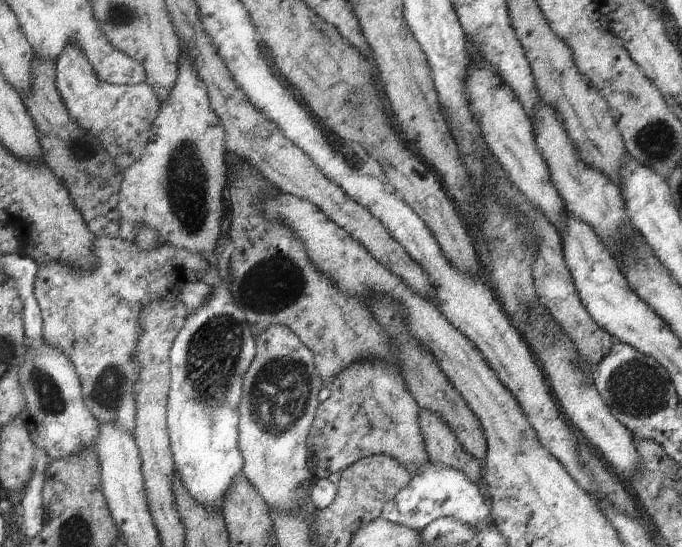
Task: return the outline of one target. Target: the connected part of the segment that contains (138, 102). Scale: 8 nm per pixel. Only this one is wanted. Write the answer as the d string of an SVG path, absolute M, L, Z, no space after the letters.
M73 41L59 54L56 62L55 83L63 98L64 106L68 109L70 116L91 136L100 141L106 152L112 157L115 167L122 172L131 164L134 164L142 156L145 146L151 135L151 126L158 116L161 102L154 94L152 87L147 82L135 85L112 85L100 80L93 71L90 61L84 56Z

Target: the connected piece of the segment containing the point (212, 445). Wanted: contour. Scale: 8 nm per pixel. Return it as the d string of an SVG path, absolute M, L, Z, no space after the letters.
M229 272L204 306L192 312L174 339L169 352L170 390L167 396L167 425L169 443L175 470L179 478L199 505L207 509L218 508L221 512L222 498L232 484L233 478L243 467L242 453L238 446L239 404L243 391L243 378L254 357L257 342L246 322L244 311L234 304L229 291Z

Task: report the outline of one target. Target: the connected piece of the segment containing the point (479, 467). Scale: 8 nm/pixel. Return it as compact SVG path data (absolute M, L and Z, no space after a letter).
M426 409L419 411L419 419L429 462L455 468L472 482L478 482L483 472L483 464L462 448L450 427L437 414Z

